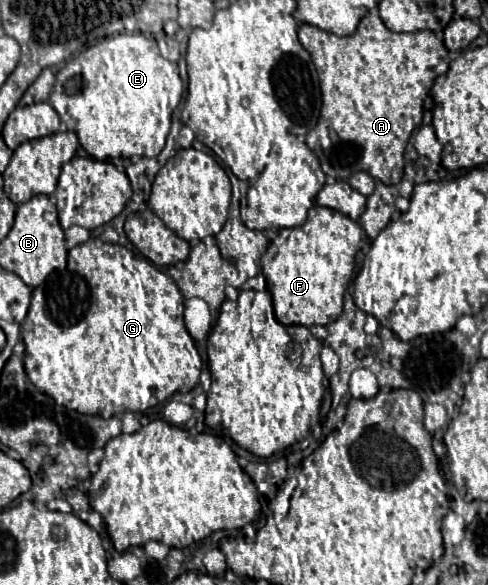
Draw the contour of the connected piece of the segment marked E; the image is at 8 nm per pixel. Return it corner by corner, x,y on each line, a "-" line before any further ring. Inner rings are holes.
118,34
104,38
98,44
86,48
56,74
56,84
50,94
50,104
58,112
60,120
74,130
82,148
98,158
130,158
130,156
158,156
166,144
170,132
172,111
184,92
176,66
160,56
156,40
148,40
142,34

